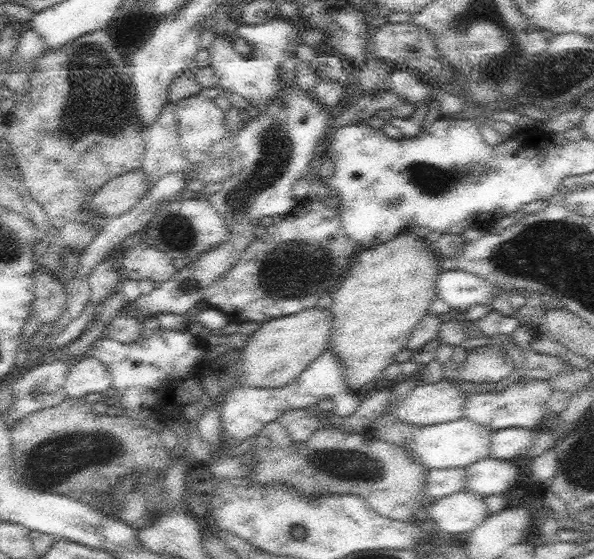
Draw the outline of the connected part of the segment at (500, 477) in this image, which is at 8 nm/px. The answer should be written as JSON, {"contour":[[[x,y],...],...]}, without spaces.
{"contour":[[[482,459],[464,469],[466,479],[464,479],[464,493],[476,493],[482,495],[484,499],[488,495],[504,493],[516,479],[516,465],[508,461],[498,461],[498,459]]]}

